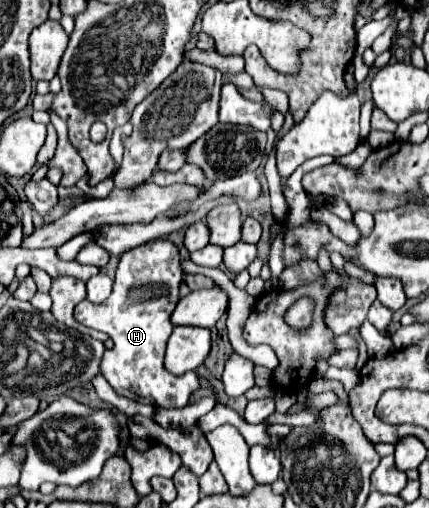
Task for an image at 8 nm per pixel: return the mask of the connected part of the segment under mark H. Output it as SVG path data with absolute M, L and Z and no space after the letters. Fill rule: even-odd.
M149 241L141 247L127 251L125 255L121 255L115 283L113 283L113 293L103 303L77 305L77 309L73 313L75 319L85 327L105 331L115 343L113 349L109 353L105 353L105 359L101 361L101 373L109 381L109 385L115 389L117 395L123 395L123 397L129 397L129 399L141 403L142 399L148 399L159 407L185 407L191 401L193 391L199 389L197 373L191 371L185 375L171 375L163 365L165 345L173 331L171 313L179 301L181 279L183 279L183 269L181 269L181 257L179 257L177 247L169 241Z

